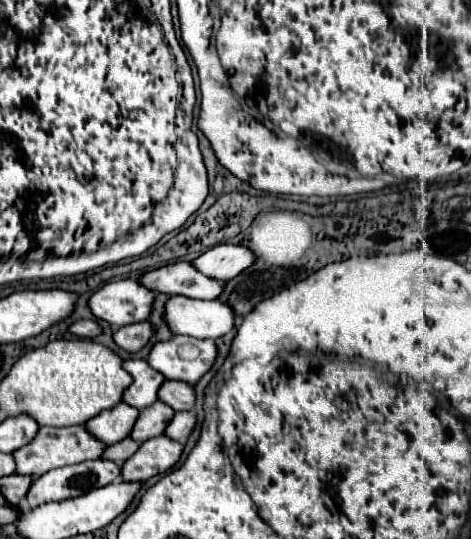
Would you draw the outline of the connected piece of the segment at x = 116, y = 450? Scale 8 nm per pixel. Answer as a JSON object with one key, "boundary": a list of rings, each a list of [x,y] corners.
{"boundary":[[[125,438],[123,442],[107,446],[107,454],[103,454],[103,458],[119,462],[119,466],[121,466],[125,460],[129,460],[137,452],[137,448],[139,448],[139,442],[135,442],[131,438]]]}

